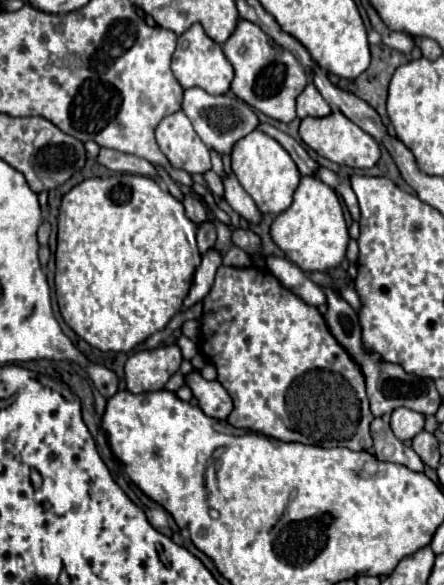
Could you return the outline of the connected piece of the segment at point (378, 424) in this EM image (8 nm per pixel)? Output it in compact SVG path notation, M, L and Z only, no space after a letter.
M374 418L370 424L370 434L374 440L374 450L378 460L404 464L412 472L424 470L424 462L420 460L420 456L392 434L392 428L388 422L384 422L382 418Z

